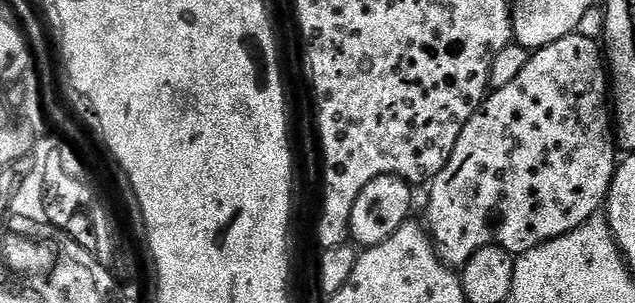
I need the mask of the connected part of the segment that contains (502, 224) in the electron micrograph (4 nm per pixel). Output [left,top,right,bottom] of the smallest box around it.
[424,32,619,267]

